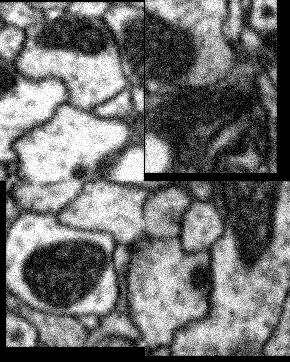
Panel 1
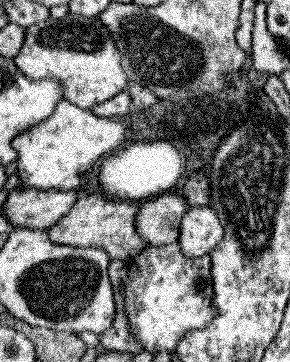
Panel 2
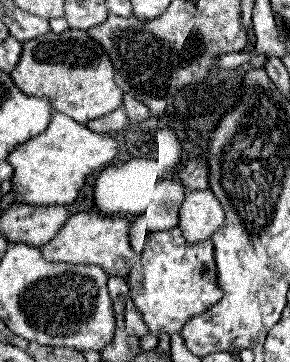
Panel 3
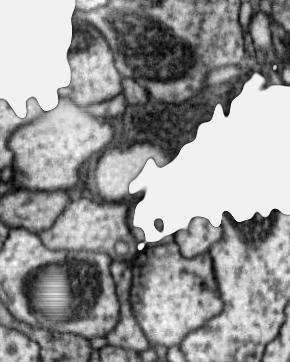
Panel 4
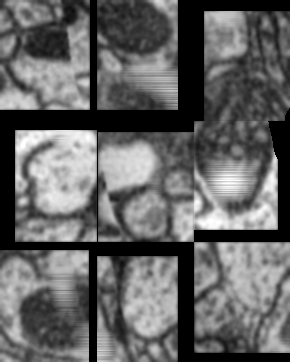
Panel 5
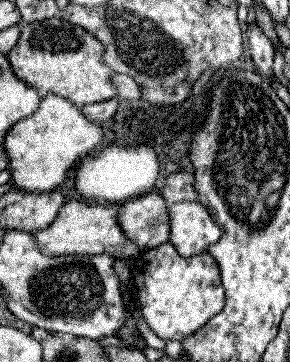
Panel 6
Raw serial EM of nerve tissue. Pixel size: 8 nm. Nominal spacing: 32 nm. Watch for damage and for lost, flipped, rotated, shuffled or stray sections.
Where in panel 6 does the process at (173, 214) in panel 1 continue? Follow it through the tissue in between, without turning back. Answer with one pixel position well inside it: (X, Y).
(146, 220)

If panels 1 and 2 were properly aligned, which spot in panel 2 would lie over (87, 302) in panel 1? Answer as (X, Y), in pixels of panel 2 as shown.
(82, 317)

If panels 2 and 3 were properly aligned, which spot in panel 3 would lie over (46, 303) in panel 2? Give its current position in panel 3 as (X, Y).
(44, 318)

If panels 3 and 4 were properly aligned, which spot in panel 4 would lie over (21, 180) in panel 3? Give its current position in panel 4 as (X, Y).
(23, 165)

